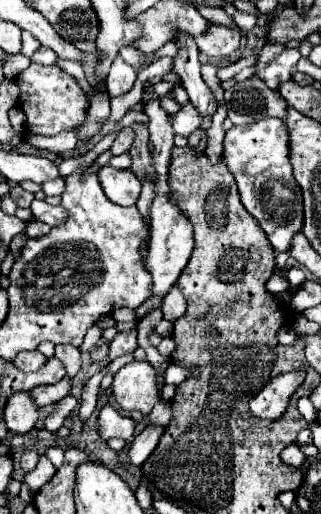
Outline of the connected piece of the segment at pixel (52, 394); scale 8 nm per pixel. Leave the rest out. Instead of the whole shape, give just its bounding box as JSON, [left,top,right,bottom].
[31,375,73,407]

